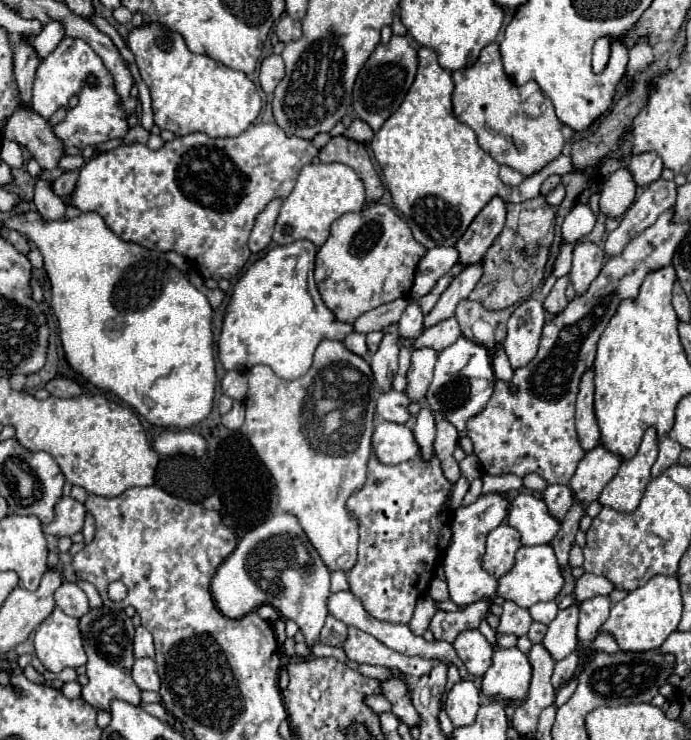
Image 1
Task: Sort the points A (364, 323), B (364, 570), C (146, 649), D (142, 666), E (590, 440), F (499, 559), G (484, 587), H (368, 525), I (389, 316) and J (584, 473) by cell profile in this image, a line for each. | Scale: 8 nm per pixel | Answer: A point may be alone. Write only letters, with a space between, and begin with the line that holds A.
A I
B H
C
D
E
F
G
J

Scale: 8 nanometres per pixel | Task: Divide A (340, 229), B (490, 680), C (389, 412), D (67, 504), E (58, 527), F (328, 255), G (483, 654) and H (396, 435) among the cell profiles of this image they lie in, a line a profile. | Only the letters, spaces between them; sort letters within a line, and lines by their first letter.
A F
B
C
D E
G
H

